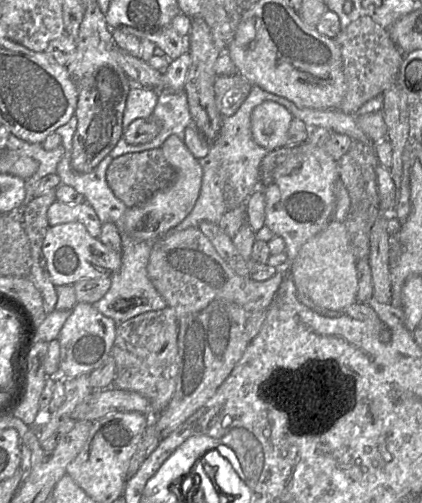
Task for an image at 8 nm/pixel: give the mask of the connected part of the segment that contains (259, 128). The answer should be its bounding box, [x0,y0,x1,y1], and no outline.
[251,101,293,151]

